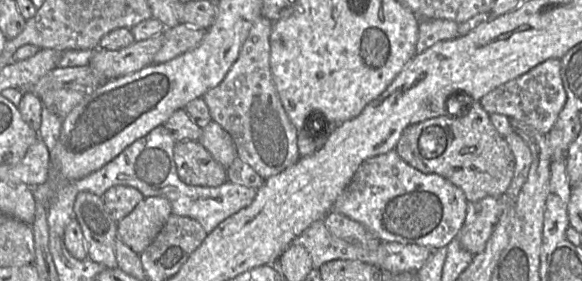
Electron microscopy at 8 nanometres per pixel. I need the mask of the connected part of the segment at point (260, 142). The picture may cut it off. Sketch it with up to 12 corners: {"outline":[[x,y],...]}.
{"outline":[[259,17],[203,96],[237,156],[265,180],[300,158]]}

